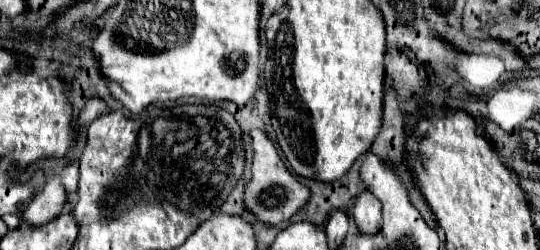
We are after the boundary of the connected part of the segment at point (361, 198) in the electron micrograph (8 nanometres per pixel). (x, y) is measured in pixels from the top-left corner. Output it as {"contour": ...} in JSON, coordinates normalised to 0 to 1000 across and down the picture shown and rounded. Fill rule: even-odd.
{"contour":[[[674,760],[656,800],[652,864],[667,928],[696,936],[707,904],[707,808],[685,760]]]}

